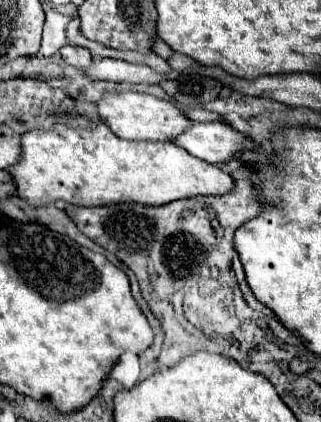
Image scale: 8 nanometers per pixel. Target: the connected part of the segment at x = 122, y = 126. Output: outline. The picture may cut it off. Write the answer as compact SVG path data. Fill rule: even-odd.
M107 92L97 104L99 116L105 124L125 140L147 140L147 142L173 142L183 130L191 126L191 120L169 100L155 98L141 92Z

